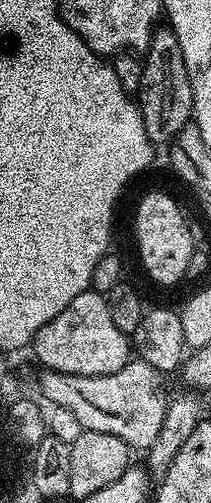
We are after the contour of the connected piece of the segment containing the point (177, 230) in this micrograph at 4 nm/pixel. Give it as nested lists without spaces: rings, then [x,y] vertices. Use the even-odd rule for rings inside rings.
[[[146,193],[142,198],[138,201],[138,210],[134,213],[134,237],[138,240],[138,257],[142,260],[142,265],[146,268],[146,273],[151,277],[152,280],[155,281],[158,285],[174,285],[178,280],[182,281],[186,276],[186,272],[188,271],[188,263],[189,260],[192,259],[193,251],[194,251],[194,243],[192,239],[192,232],[189,230],[189,220],[187,215],[182,214],[182,209],[177,205],[176,202],[173,201],[172,198],[169,197],[166,193]]]

